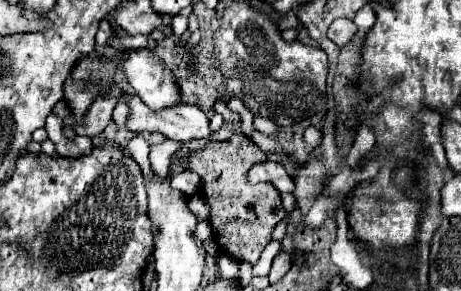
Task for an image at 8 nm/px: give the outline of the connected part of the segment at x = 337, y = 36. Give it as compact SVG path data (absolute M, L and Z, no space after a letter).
M338 18L332 22L330 30L328 30L328 36L334 44L338 46L344 46L346 42L352 40L352 36L356 34L356 26L352 20L346 20L346 18Z

